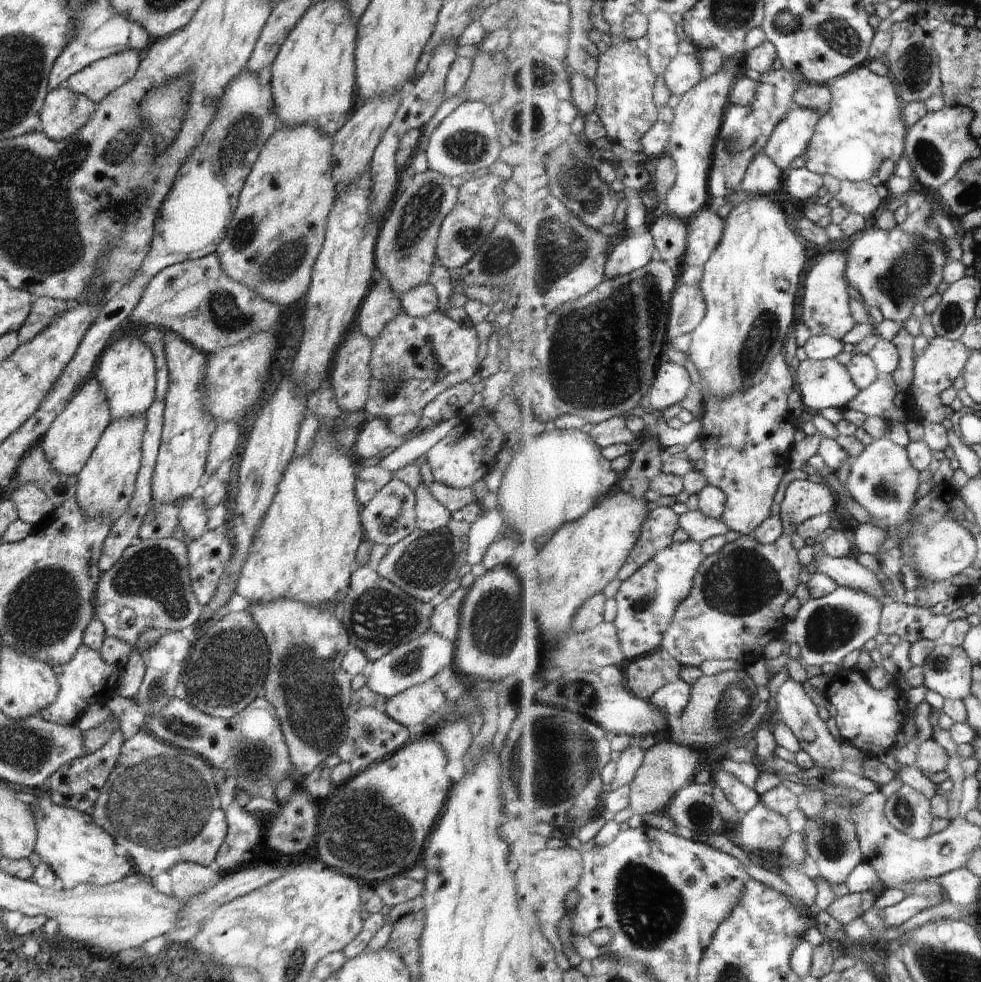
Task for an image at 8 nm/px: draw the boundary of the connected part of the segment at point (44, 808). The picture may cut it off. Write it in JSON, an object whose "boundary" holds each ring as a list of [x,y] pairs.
{"boundary":[[[46,788],[36,791],[36,800],[28,806],[34,817],[37,837],[35,852],[63,882],[64,889],[79,884],[102,885],[122,881],[135,872],[130,859],[116,855],[115,840],[100,825],[91,820],[91,815],[58,806],[48,795]]]}

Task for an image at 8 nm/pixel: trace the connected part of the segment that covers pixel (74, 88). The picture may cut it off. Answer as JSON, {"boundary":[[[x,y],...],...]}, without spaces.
{"boundary":[[[132,49],[104,57],[73,74],[66,84],[72,92],[83,94],[97,105],[103,98],[132,80],[141,58]]]}

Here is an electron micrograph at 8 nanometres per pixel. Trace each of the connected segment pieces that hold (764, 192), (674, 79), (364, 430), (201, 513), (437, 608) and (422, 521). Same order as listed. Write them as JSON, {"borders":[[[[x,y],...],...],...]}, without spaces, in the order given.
{"borders":[[[[760,153],[758,158],[747,172],[742,190],[750,197],[768,197],[774,192],[782,190],[782,169],[769,154]]],[[[685,48],[672,61],[664,76],[671,92],[683,97],[704,80],[702,59],[699,59],[692,50]]],[[[382,418],[366,421],[360,430],[356,431],[357,439],[353,450],[362,458],[378,456],[386,448],[398,448],[404,436],[393,433]]],[[[196,493],[176,503],[179,508],[179,528],[194,540],[207,530],[208,509],[201,500],[202,497]]],[[[460,586],[448,599],[441,600],[439,605],[434,605],[430,617],[431,629],[453,643],[458,636],[460,609],[466,593],[467,590]]],[[[424,484],[414,492],[417,498],[415,504],[415,525],[417,528],[431,533],[436,529],[446,527],[451,519],[451,512],[428,492]]]]}

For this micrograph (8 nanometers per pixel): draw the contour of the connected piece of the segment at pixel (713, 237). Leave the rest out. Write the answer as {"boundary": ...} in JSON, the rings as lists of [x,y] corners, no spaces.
{"boundary":[[[706,208],[692,217],[689,226],[689,249],[686,256],[688,265],[706,268],[723,242],[726,222],[717,212]]]}

